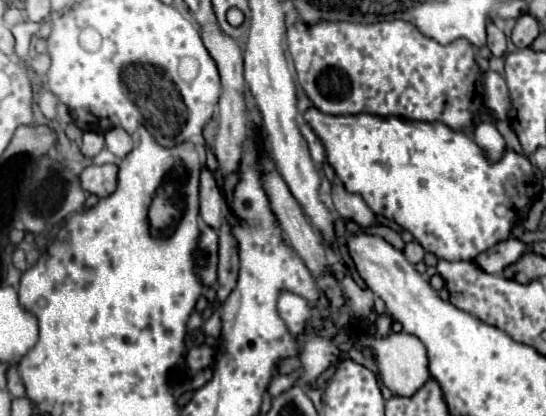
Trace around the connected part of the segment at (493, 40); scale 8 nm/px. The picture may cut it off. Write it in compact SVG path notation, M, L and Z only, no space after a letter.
M488 22L488 48L492 50L494 56L502 56L506 52L506 36L504 32L494 24L494 22Z

